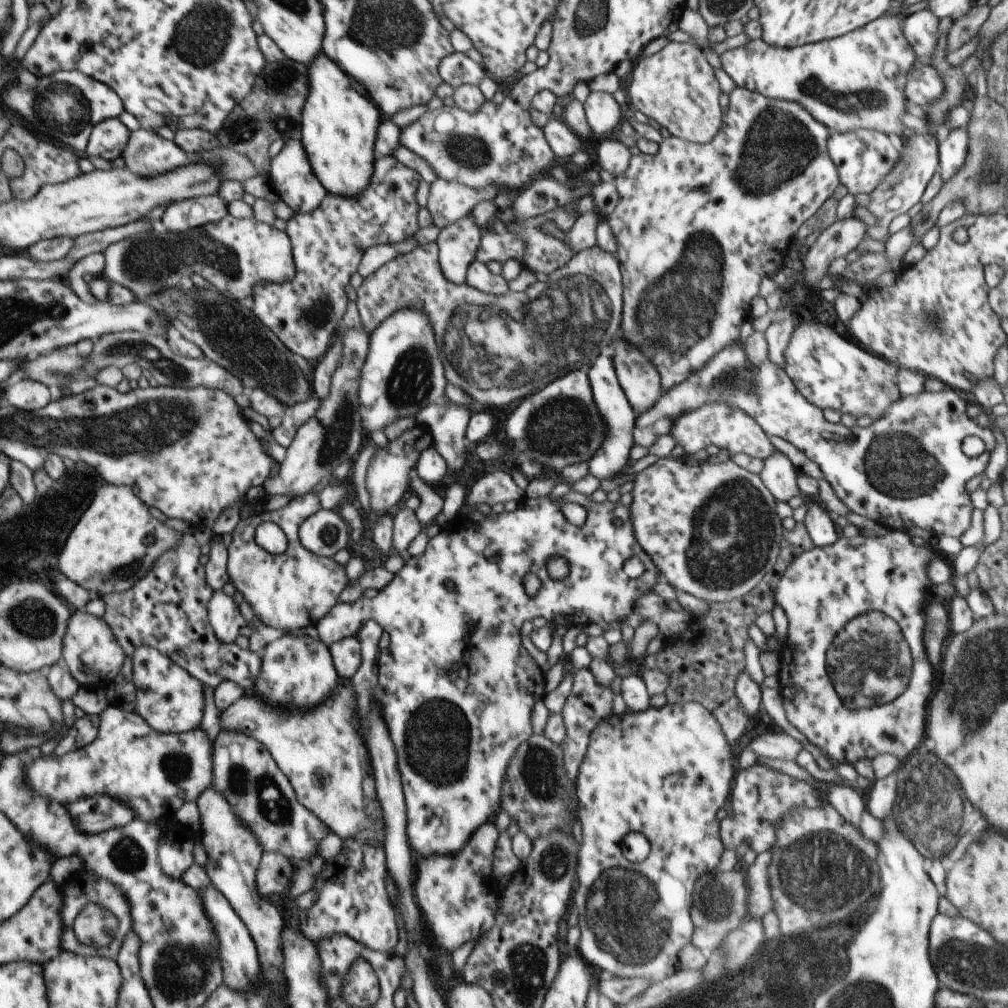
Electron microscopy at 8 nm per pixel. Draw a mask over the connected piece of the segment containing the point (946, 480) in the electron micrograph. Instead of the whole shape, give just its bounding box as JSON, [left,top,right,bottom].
[633,342,996,538]

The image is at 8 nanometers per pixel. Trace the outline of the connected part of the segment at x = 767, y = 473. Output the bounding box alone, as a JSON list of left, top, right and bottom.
[759,450,802,503]

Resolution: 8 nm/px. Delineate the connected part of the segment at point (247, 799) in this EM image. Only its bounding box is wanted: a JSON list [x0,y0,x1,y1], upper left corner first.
[212,731,332,860]

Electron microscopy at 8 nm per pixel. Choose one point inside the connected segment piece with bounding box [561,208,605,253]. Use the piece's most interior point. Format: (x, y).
(582, 235)

